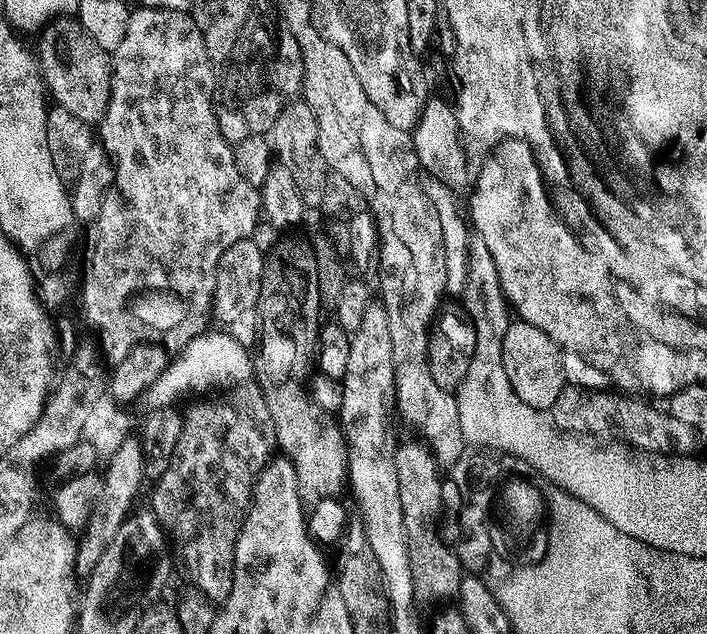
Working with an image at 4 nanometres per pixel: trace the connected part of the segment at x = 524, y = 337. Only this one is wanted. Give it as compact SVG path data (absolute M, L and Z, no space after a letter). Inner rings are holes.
M523 322L511 323L503 339L503 368L514 394L527 405L540 411L549 411L568 385L563 365L564 353L559 344L537 327Z

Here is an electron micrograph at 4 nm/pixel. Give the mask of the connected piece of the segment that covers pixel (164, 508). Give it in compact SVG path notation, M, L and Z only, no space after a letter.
M255 382L221 391L193 404L196 405L189 412L183 413L184 426L178 438L178 446L174 450L172 461L155 481L156 489L152 492L150 508L174 540L176 535L184 568L192 579L189 580L191 587L202 590L208 600L219 606L232 593L232 565L236 562L236 543L240 529L244 527L244 515L248 512L248 505L252 503L256 479L274 456L274 441L270 435L272 424L264 392Z

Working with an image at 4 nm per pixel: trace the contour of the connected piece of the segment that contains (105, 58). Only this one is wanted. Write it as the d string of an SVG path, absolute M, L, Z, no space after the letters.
M56 22L45 27L40 34L38 63L51 99L53 96L59 107L70 110L74 118L82 118L82 122L93 126L99 125L112 97L111 55L102 50L94 38L87 36L76 22Z

